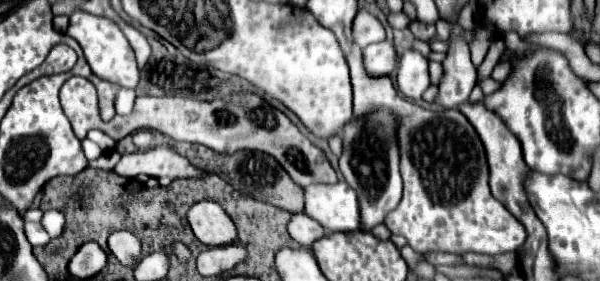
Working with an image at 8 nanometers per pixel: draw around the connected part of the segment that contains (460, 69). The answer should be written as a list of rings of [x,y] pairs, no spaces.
[[[456,28],[450,36],[450,50],[442,62],[444,76],[438,84],[434,104],[440,108],[456,108],[466,102],[476,86],[476,68],[470,62],[470,50],[462,40],[462,30]]]

